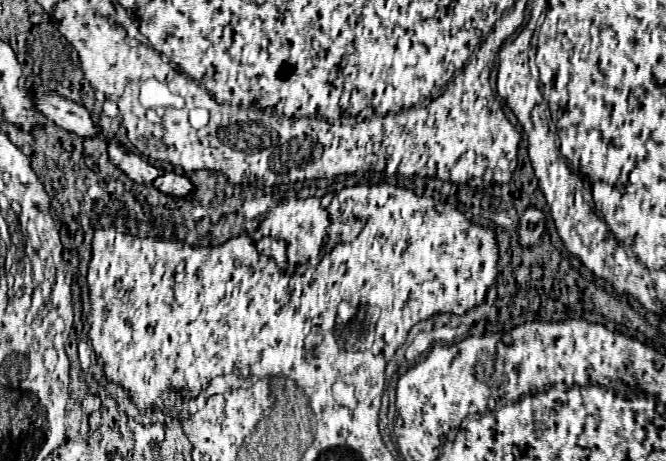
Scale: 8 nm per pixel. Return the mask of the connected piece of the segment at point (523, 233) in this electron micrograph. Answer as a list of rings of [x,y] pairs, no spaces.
[[[529,207],[523,215],[521,215],[521,221],[519,221],[519,243],[521,245],[537,245],[541,241],[541,235],[545,233],[545,227],[539,227],[543,225],[545,217],[539,209],[535,207]]]

